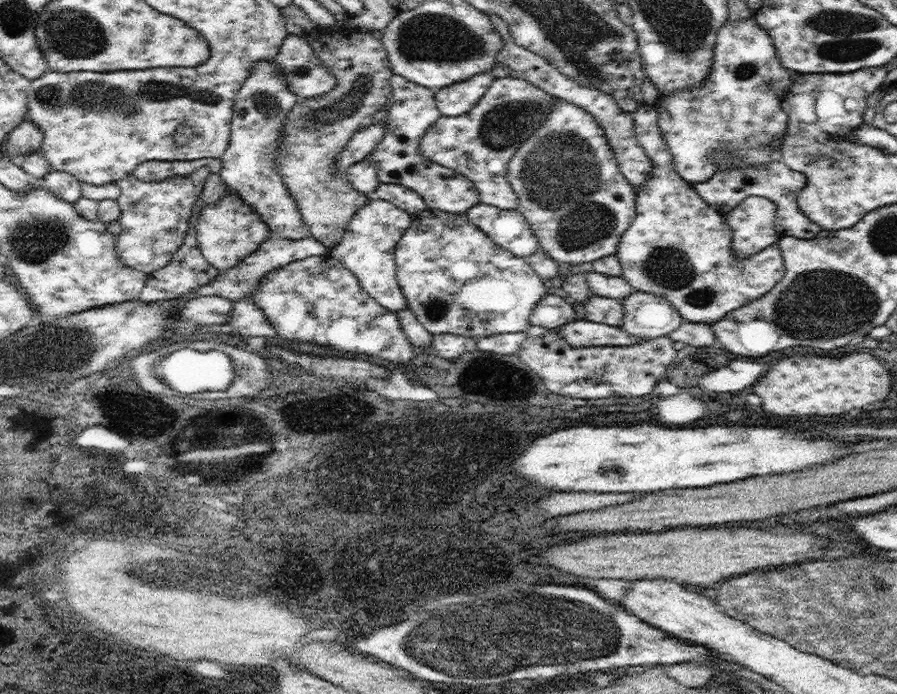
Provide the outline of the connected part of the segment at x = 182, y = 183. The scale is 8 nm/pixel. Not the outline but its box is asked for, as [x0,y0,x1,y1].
[115,167,209,275]

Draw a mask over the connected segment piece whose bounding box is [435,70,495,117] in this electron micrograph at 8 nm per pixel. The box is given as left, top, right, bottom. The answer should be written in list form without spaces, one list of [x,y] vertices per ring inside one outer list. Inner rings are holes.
[[[490,70],[475,74],[467,81],[438,89],[435,100],[439,112],[449,117],[468,113],[484,96],[494,80],[494,73]]]

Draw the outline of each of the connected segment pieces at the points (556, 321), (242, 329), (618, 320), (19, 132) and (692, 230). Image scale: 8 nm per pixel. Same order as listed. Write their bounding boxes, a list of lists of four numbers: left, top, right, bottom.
[[529,293,576,328],[227,297,276,340],[584,295,624,327],[6,116,45,160],[616,104,786,325]]

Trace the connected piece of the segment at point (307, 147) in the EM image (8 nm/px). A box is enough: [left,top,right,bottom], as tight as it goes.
[277,4,393,250]

